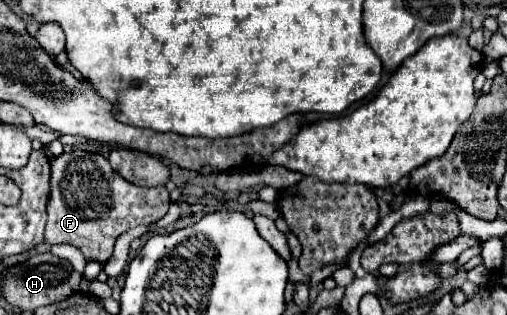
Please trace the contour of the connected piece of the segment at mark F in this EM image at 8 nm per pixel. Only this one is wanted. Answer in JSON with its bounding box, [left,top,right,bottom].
[46,148,170,262]

